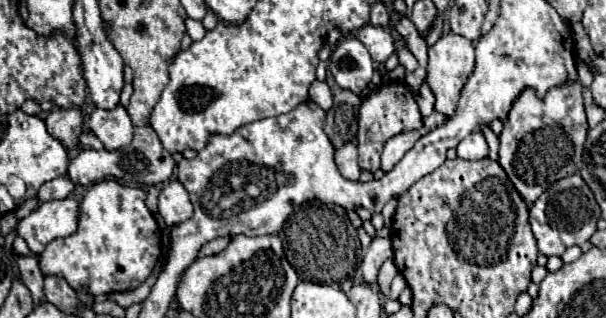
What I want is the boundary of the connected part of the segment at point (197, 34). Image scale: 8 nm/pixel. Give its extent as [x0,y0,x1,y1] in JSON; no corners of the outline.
[186,18,206,42]

